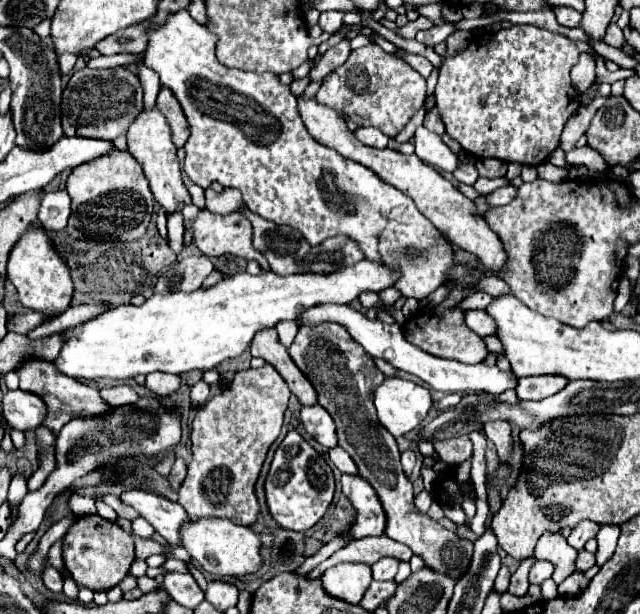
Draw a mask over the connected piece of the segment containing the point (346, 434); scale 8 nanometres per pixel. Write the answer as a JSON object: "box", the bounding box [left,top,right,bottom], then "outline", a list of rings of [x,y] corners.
{"box":[289,322,473,580],"outline":[[[331,322],[301,326],[293,344],[289,346],[289,356],[317,390],[319,404],[335,420],[339,446],[353,456],[359,468],[359,476],[363,476],[363,480],[367,480],[375,488],[387,514],[385,534],[409,546],[413,554],[425,560],[427,568],[459,580],[469,570],[473,542],[459,538],[453,530],[443,528],[439,522],[431,520],[427,514],[415,508],[413,484],[401,468],[395,438],[389,436],[385,428],[381,428],[373,408],[373,388],[385,378],[383,372],[377,370],[377,366],[373,364],[373,358],[365,352],[365,348],[361,348],[361,344],[357,344],[349,336],[349,332],[345,332],[345,328]]]}

